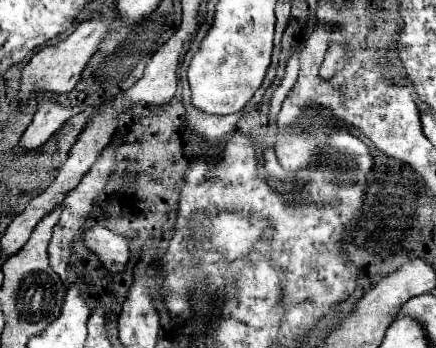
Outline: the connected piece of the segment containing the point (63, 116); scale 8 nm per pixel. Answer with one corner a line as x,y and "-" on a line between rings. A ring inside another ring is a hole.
37,93
37,111
33,115
31,125
25,129
23,137
21,137
21,147
27,149
35,149
39,145
43,145
57,129
61,129
61,125
81,113
83,109
67,109
61,107
51,95
47,93

